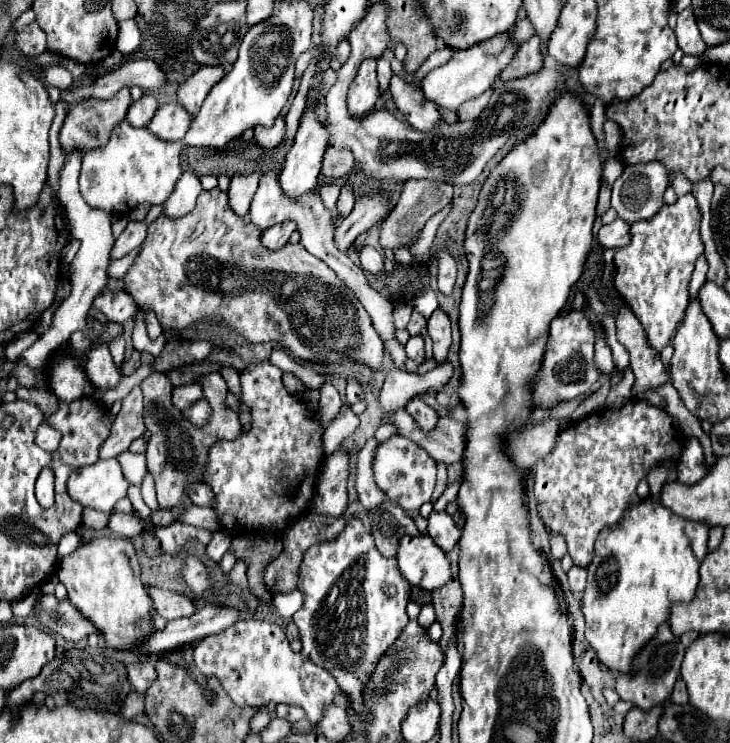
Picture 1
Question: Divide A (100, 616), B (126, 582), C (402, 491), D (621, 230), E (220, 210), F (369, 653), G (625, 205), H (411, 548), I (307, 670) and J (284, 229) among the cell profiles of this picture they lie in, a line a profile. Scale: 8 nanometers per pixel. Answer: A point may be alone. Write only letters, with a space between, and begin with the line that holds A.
A B
C
D
E
F
G
H
I
J

